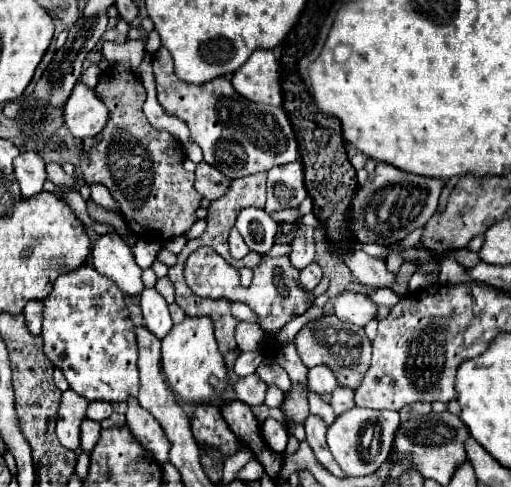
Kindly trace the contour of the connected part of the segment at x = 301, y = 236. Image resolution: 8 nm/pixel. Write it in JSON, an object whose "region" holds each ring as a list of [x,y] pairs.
{"region":[[[300,229],[296,239],[292,241],[290,261],[296,265],[296,269],[304,269],[314,261],[314,245],[308,245],[308,235],[304,229]]]}

